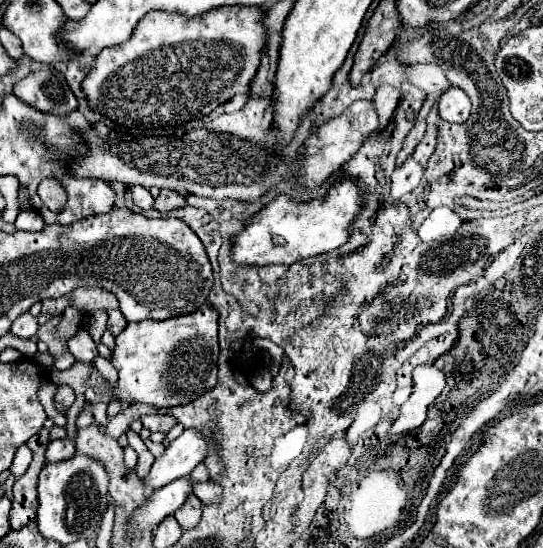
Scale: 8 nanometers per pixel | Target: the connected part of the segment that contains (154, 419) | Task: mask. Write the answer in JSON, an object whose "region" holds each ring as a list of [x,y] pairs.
{"region":[[[144,415],[142,417],[142,425],[148,429],[148,431],[160,431],[160,433],[168,433],[174,425],[176,425],[176,419],[174,417],[168,417],[168,415]]]}

